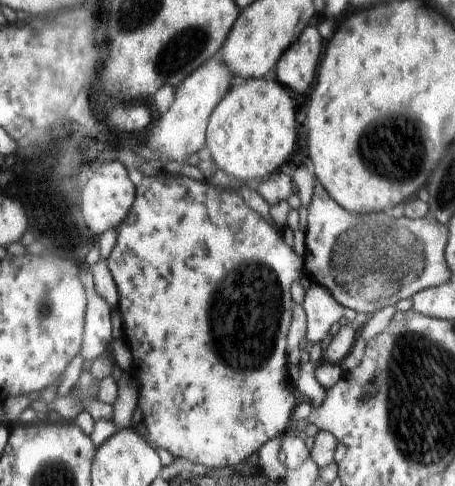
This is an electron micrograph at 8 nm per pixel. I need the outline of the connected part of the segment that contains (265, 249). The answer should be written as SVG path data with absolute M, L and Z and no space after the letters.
M163 169L151 178L139 177L136 171L131 172L130 181L136 190L134 204L115 229L116 243L106 263L118 290L118 309L123 318L124 338L133 356L129 372L138 387L137 406L143 412L146 439L154 448L164 449L173 457L187 459L193 464L204 465L209 470L242 464L271 439L281 437L287 431L296 407L286 344L292 309L295 307L290 288L303 274L302 257L296 255L274 226L250 209L233 189L195 181L176 171Z

